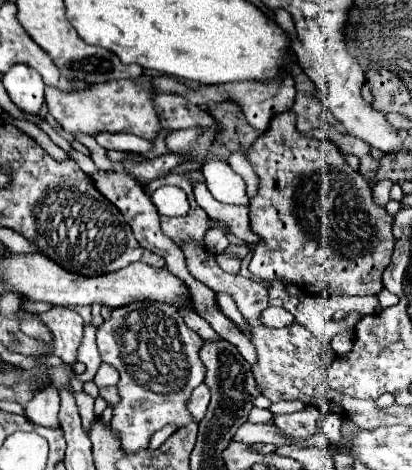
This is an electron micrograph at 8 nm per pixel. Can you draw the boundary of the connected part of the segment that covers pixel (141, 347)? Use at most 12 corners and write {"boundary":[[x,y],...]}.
{"boundary":[[172,304],[114,308],[96,338],[120,372],[112,430],[146,450],[206,374]]}

